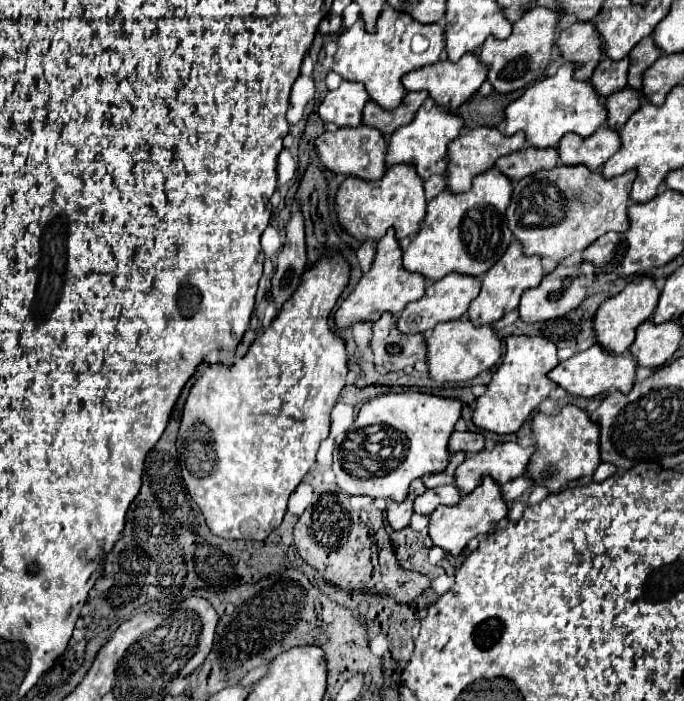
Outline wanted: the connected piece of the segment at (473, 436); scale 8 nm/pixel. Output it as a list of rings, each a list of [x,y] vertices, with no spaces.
[[[454,431],[450,437],[450,453],[478,453],[484,449],[484,435],[476,431]]]

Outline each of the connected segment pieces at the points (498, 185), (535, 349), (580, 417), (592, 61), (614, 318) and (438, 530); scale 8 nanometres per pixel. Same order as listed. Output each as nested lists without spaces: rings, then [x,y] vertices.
[[[494,167],[486,173],[480,173],[474,179],[472,189],[466,193],[452,193],[444,189],[428,203],[422,229],[404,251],[404,267],[408,271],[418,271],[426,279],[434,281],[452,271],[482,277],[502,257],[514,239],[514,233],[510,227],[506,227],[506,207],[510,205],[510,195],[512,179],[498,175]]]
[[[508,337],[504,361],[488,383],[484,395],[478,399],[472,421],[480,429],[494,433],[516,433],[522,423],[534,413],[534,409],[548,399],[548,395],[558,387],[548,377],[548,373],[558,365],[558,349],[546,337]]]
[[[566,405],[556,415],[538,413],[532,421],[532,431],[536,437],[536,451],[526,473],[538,485],[546,485],[550,487],[550,493],[558,493],[568,485],[568,481],[580,479],[584,475],[594,475],[600,463],[600,431],[598,423],[594,423],[584,409],[576,405]]]
[[[576,21],[574,25],[570,25],[568,29],[560,31],[558,37],[558,49],[560,53],[568,59],[568,61],[576,61],[582,63],[582,69],[576,71],[576,79],[590,79],[590,75],[594,73],[594,67],[602,61],[602,45],[598,43],[598,33],[594,33],[594,23],[592,21]]]
[[[638,275],[618,295],[606,299],[594,317],[594,331],[596,331],[598,343],[608,351],[626,353],[634,343],[636,327],[654,313],[658,295],[660,295],[660,289],[656,287],[656,281],[648,275]]]
[[[486,479],[478,489],[464,495],[456,505],[438,507],[438,511],[432,513],[432,521],[428,527],[428,533],[434,541],[434,545],[442,547],[444,551],[448,551],[452,555],[458,555],[464,551],[464,547],[468,545],[470,539],[490,533],[498,525],[498,521],[502,521],[508,515],[508,505],[502,499],[500,491],[502,491],[500,483],[494,483],[494,479]]]

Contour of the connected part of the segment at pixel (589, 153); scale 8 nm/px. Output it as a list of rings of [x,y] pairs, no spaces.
[[[606,125],[586,139],[580,135],[564,135],[558,143],[560,161],[564,165],[584,163],[592,171],[598,171],[614,151],[618,151],[618,133],[610,131]]]

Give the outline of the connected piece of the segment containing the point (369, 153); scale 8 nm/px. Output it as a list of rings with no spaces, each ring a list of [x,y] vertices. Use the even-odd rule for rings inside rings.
[[[358,125],[358,127],[340,127],[338,131],[326,131],[316,139],[316,151],[320,161],[334,173],[350,173],[354,177],[372,181],[384,175],[386,167],[386,139],[378,129]]]

